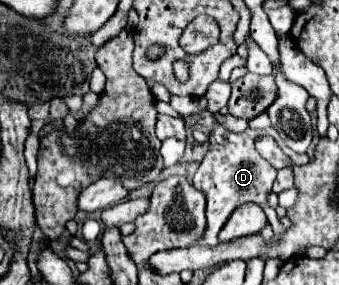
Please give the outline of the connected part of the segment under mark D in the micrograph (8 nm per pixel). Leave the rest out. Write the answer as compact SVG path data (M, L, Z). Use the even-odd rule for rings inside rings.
M217 122L213 132L209 134L209 150L203 156L199 168L197 168L195 176L193 176L193 186L197 190L201 190L205 194L205 198L207 198L207 228L205 228L205 236L203 236L207 246L217 246L219 244L217 236L219 236L221 228L225 226L225 222L229 220L233 210L247 204L247 202L255 202L269 216L269 222L273 224L275 240L279 240L281 234L285 232L285 228L281 226L275 210L271 210L269 204L267 204L267 198L271 194L271 186L273 186L277 170L255 148L255 138L265 136L265 134L273 136L277 140L277 144L283 148L283 152L289 152L289 156L297 158L295 160L297 164L307 164L309 162L307 154L297 154L291 148L287 148L287 144L283 144L283 140L279 138L279 134L273 128L267 128L267 130L247 128L245 132L235 134L235 132L227 130L223 124Z

